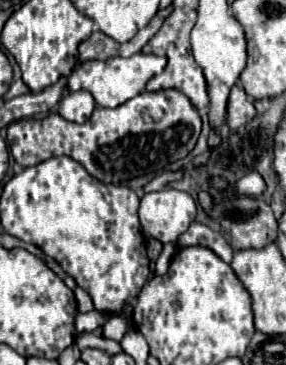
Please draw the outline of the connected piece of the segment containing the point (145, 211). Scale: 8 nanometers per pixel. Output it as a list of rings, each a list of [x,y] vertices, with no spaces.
[[[165,188],[147,192],[141,198],[137,214],[143,234],[157,238],[163,244],[177,244],[179,236],[195,220],[197,206],[187,192]]]

